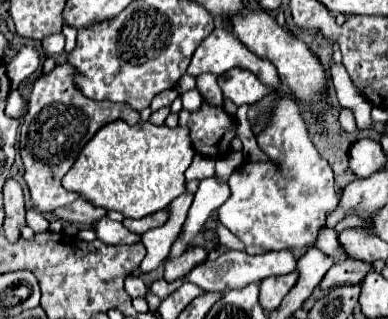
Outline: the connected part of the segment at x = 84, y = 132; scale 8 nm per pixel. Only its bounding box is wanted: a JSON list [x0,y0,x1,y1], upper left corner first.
[19,64,139,212]

